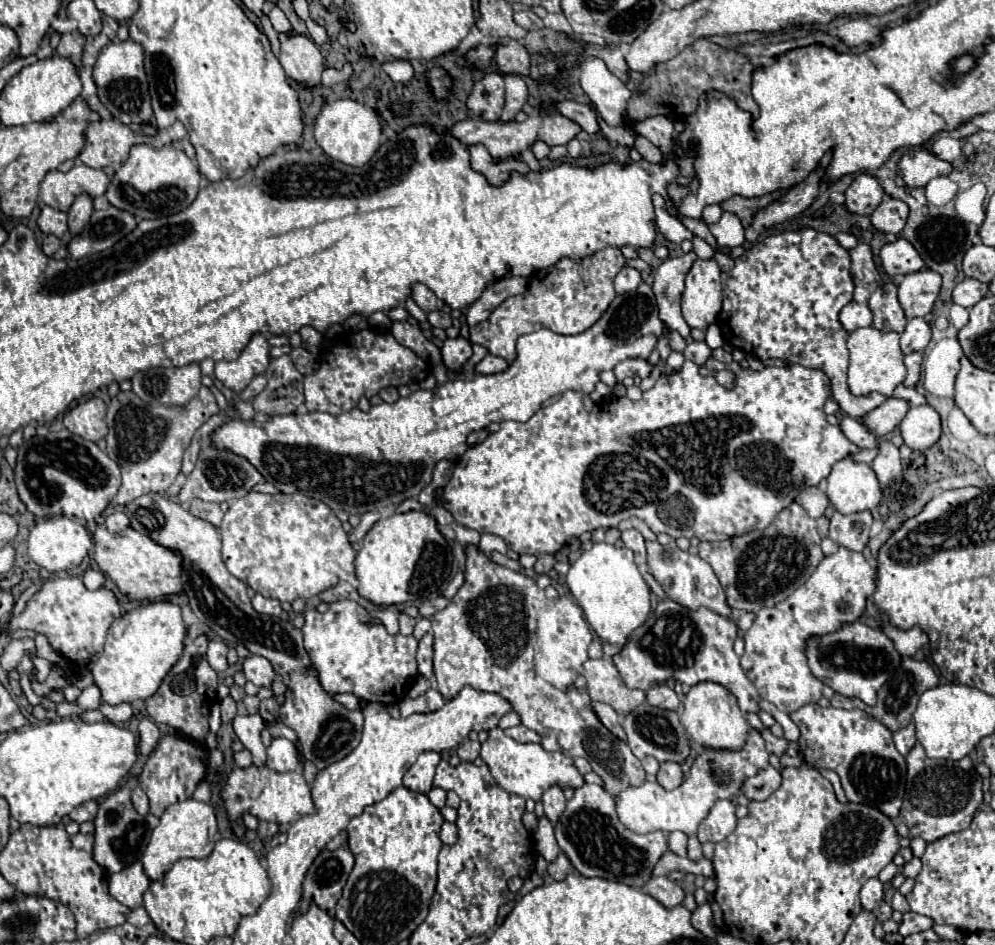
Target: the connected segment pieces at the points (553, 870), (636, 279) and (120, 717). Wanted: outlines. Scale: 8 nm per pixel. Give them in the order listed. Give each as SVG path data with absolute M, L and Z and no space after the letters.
M561 852L549 866L547 866L547 874L553 878L553 880L565 880L567 874L575 872L575 868L571 866L571 862L567 860L567 856Z
M625 266L617 276L615 276L615 292L623 294L623 292L631 292L641 284L641 274L635 268Z
M103 704L103 706L99 706L99 710L101 710L101 712L107 716L107 720L113 722L113 724L127 722L127 720L133 716L133 708L131 708L131 704L117 704L117 706Z

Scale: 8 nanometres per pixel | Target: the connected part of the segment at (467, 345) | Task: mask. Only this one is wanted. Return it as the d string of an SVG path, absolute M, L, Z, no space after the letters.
M457 336L453 340L447 338L443 342L441 354L443 354L443 362L449 370L459 370L471 358L471 342L465 340L463 336Z

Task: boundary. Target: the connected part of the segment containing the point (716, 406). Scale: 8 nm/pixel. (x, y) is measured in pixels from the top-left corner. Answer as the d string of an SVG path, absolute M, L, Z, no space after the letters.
M709 358L705 362L705 368L709 370L723 370L729 368L735 372L735 388L727 390L715 382L711 376L703 376L699 366L695 362L685 360L683 368L673 374L663 374L657 378L655 386L647 392L643 392L643 398L639 402L631 402L629 398L617 398L611 402L599 402L593 406L593 410L585 410L583 406L583 394L567 390L559 400L539 408L527 422L501 422L501 428L487 436L485 442L471 446L457 462L451 479L441 490L441 494L435 498L437 504L441 504L445 510L451 512L457 524L477 530L479 534L495 534L505 540L509 548L513 548L517 554L555 554L571 536L581 536L583 532L591 532L597 528L615 528L621 520L627 520L631 516L645 520L645 524L655 532L667 532L673 538L685 536L692 539L697 536L699 540L725 540L725 536L741 536L751 530L763 530L767 528L773 518L787 508L805 486L817 486L823 478L829 476L835 462L841 458L859 452L855 444L851 444L843 432L837 426L831 426L825 420L823 404L831 396L831 382L823 370L811 370L799 364L793 364L791 368L779 368L779 366L767 366L763 370L751 370L741 368L739 362L723 364L715 358Z

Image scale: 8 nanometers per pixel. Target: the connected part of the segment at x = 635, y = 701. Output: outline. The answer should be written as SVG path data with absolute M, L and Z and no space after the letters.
M609 658L587 660L583 666L587 692L593 702L605 702L613 706L619 716L627 716L627 712L645 702L645 692L627 688Z

